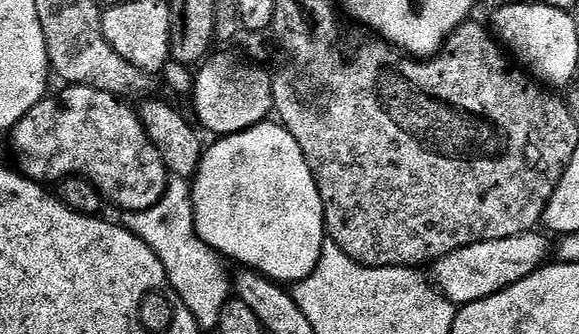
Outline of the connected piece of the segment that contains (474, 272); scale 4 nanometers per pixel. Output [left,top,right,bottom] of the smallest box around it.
[433,233,550,308]

